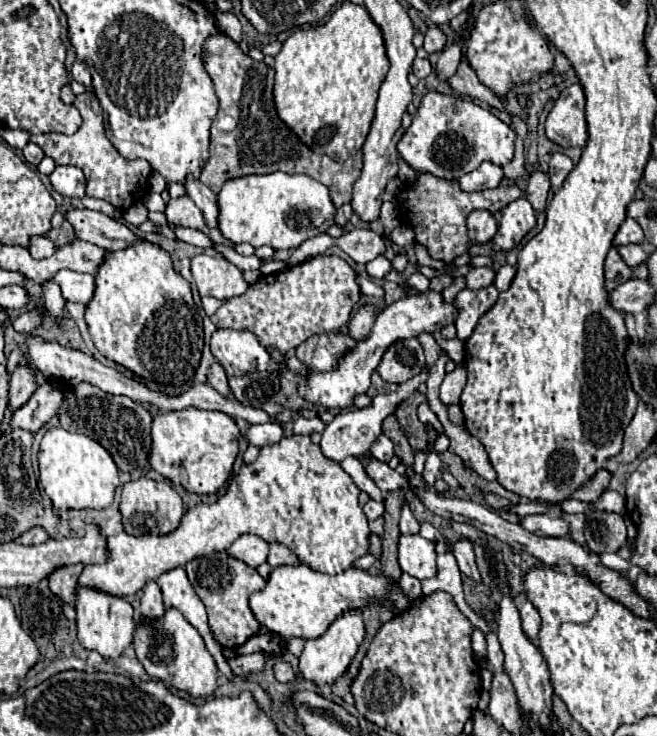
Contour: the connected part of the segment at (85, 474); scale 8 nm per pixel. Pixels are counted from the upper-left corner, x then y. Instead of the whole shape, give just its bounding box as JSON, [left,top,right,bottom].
[39,427,119,509]

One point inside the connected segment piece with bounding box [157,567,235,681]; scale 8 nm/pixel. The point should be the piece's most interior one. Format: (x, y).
(177, 592)

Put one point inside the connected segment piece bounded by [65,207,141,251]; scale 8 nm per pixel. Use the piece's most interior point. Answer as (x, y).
(92, 226)

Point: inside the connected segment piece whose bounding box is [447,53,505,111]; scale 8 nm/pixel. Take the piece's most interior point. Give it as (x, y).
(463, 83)

